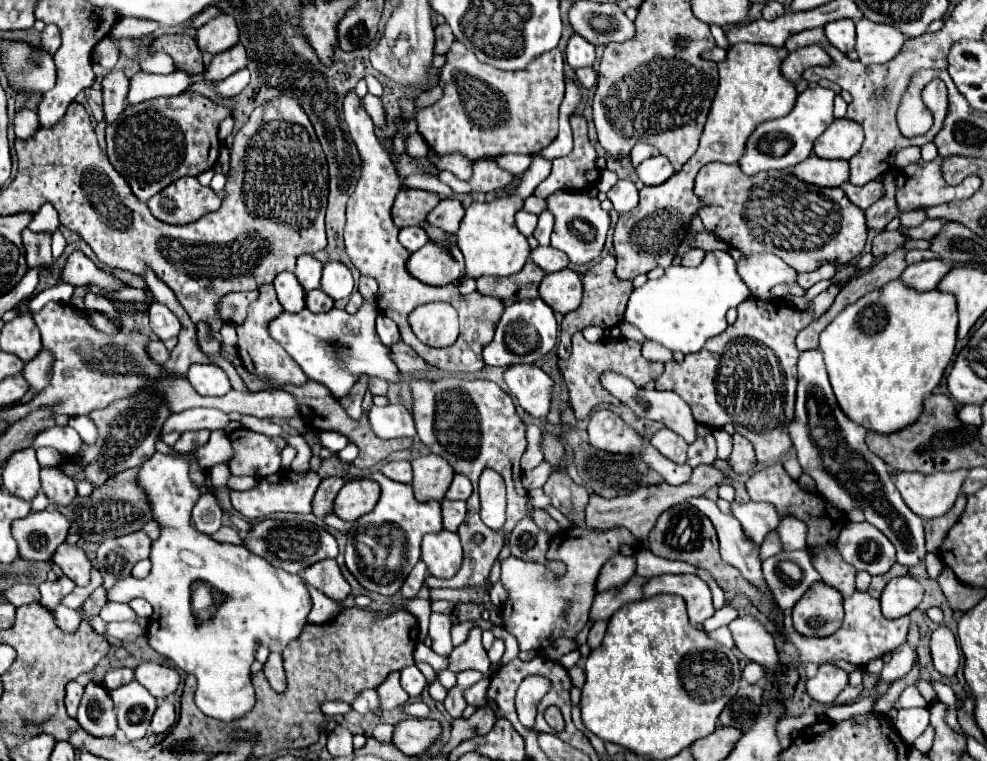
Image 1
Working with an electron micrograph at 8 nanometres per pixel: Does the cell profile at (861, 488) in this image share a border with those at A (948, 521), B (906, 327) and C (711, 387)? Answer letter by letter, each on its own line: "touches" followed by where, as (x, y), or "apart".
A: touches (924, 536)
B: touches (834, 393)
C: touches (794, 400)

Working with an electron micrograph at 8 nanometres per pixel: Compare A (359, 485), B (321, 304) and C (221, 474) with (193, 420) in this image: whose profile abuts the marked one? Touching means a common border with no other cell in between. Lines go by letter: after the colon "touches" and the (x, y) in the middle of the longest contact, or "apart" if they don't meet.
A: apart
B: apart
C: apart

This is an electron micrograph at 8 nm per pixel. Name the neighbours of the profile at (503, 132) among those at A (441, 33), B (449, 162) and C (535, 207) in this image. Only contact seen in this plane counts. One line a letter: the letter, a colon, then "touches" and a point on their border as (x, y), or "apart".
A: touches (450, 47)
B: touches (449, 153)
C: apart

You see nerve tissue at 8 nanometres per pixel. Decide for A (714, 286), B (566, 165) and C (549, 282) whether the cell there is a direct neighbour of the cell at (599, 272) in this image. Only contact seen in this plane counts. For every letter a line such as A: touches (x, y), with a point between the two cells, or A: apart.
A: touches (626, 304)
B: apart
C: touches (581, 297)

